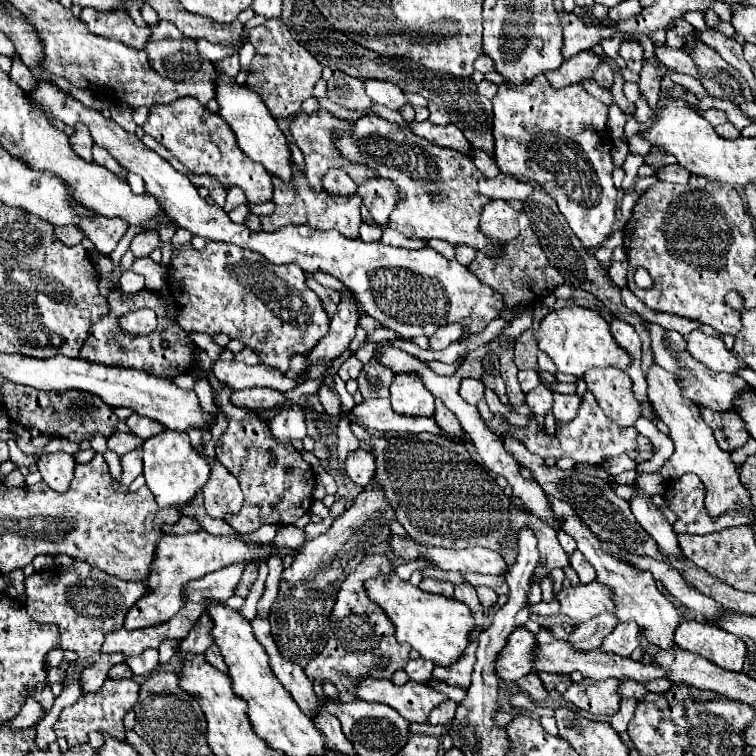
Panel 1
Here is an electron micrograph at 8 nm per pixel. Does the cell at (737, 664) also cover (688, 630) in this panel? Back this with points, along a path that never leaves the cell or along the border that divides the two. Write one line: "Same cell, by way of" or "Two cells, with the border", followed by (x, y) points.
Same cell, by way of (713, 645)

